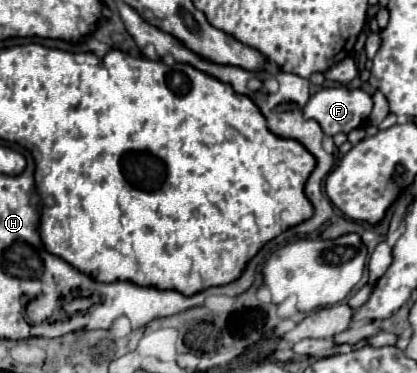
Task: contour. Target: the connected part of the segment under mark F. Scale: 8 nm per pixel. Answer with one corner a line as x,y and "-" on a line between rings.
346,86
322,88
304,106
304,118
316,120
324,134
352,132
360,128
372,112
372,98
364,90
348,90

